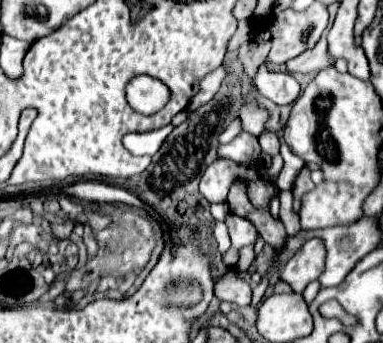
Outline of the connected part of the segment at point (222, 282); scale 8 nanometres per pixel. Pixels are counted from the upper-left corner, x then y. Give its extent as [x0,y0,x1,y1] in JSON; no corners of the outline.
[214,269,252,307]

